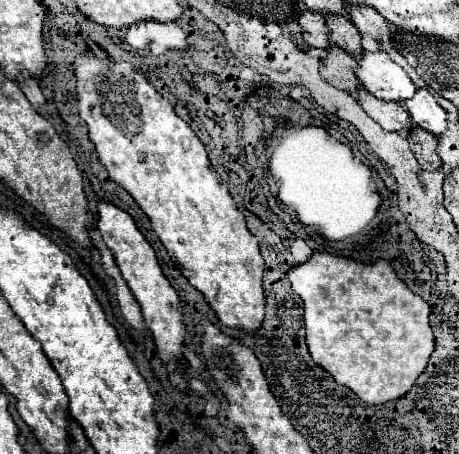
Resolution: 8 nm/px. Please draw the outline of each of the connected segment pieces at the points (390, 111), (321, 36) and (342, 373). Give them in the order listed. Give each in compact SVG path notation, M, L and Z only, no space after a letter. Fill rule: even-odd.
M368 90L358 92L358 102L366 110L366 114L372 120L376 120L384 130L410 134L410 130L414 128L412 118L408 116L406 108L398 102L384 102L384 100L372 96Z
M302 12L300 18L298 18L298 24L304 28L304 42L308 46L314 46L314 48L322 48L326 50L330 46L328 42L328 26L326 26L326 20L324 16L316 14L316 12Z
M314 252L306 262L288 270L288 280L292 290L304 302L304 326L310 356L338 384L348 386L366 404L396 400L414 386L434 350L434 336L428 324L430 306L396 276L388 260L366 264L346 256Z

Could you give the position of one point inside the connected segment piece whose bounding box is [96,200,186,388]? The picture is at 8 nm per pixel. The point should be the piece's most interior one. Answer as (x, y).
(137, 262)

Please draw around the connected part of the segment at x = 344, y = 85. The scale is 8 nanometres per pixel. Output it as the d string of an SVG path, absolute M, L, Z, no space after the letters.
M330 46L326 52L328 52L326 58L320 62L322 78L328 84L356 96L356 92L364 88L360 86L360 80L356 76L356 60L338 46Z

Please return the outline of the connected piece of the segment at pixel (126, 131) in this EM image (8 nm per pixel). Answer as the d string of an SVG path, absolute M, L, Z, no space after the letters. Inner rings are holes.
M92 44L86 52L76 54L72 70L78 80L76 92L80 118L88 124L88 136L94 142L98 158L106 166L110 178L132 194L150 218L152 230L158 234L168 254L178 260L184 270L182 274L204 294L220 322L224 326L244 328L246 332L260 328L264 318L264 260L258 250L258 240L248 232L246 220L236 208L228 188L218 182L200 138L174 112L174 106L154 90L140 70L128 62L112 60L98 44Z

